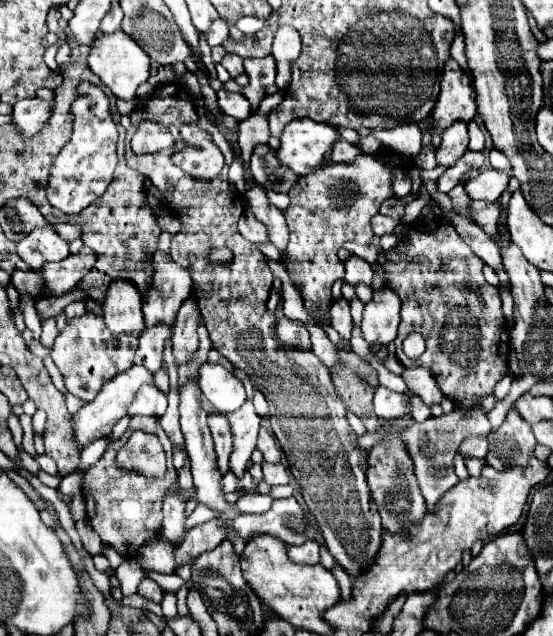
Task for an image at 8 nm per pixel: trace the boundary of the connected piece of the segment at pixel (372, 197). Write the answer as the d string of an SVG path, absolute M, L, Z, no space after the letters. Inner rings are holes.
M361 153L353 165L337 165L329 161L325 169L317 169L317 173L309 173L309 177L299 177L297 185L289 189L291 205L285 213L287 227L291 231L291 239L287 245L289 261L287 271L301 291L305 309L319 323L319 317L329 317L331 307L331 285L345 274L345 265L337 257L339 247L345 241L355 241L361 245L369 245L373 239L371 217L379 213L383 201L395 197L393 193L393 171L397 167L405 167L407 157L397 153L387 155L367 155Z

